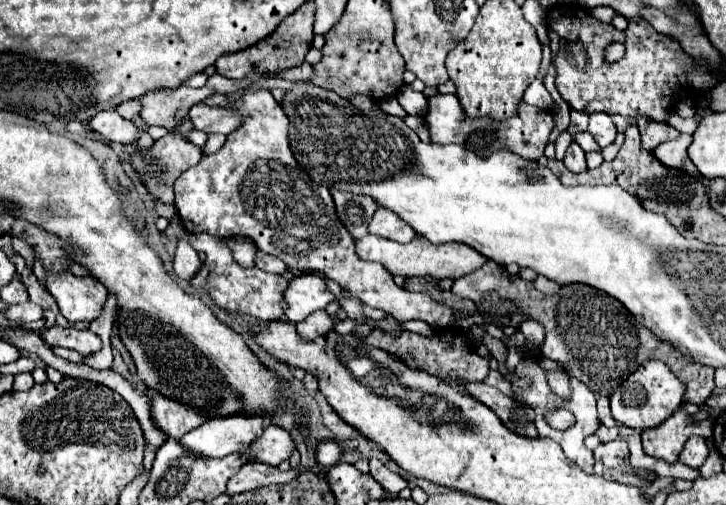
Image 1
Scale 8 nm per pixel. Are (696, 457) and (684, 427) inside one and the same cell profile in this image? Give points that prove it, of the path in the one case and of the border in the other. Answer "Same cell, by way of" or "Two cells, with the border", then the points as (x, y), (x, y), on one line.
Two cells, with the border (679, 461), (680, 452), (682, 452), (684, 444), (688, 441), (688, 438), (690, 438), (690, 436), (703, 436), (705, 438), (705, 441), (709, 443)

